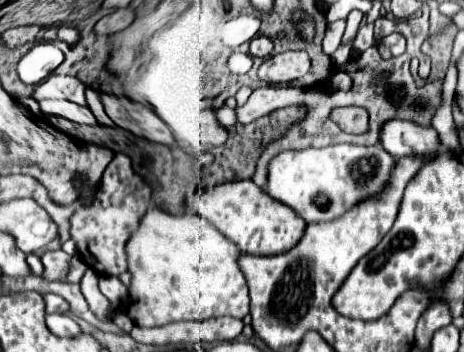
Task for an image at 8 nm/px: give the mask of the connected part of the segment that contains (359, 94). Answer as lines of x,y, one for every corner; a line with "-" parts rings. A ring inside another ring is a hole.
365,50
365,52
349,58
343,66
333,66
333,74
317,86
275,88
275,90
261,90
259,88
249,96
249,100
243,106
235,108
235,114
237,114
239,122
253,122
255,118
261,118
261,116
277,110
277,108
285,108
285,106
305,106
307,108
305,118
295,122
287,130
287,134
283,134
279,140
269,142
269,146
265,146
265,150
261,152
261,158
257,160
257,168
255,168
255,174
251,180
259,188
263,188
267,182
269,160
283,150
301,150
301,148
309,148
309,146
323,148
323,146
339,144
339,142
375,146
375,144
379,144
379,128
389,118
405,118
405,120
413,120
413,122
419,122
423,126
429,126
439,104
441,104
441,84
439,82
427,82
425,86
417,88
413,82
413,76
409,72
405,54
399,58
383,60
377,50
-
379,72
389,72
389,78
377,82
-
335,106
363,106
369,112
369,130
365,134
359,134
359,136
343,132
329,118
329,112

